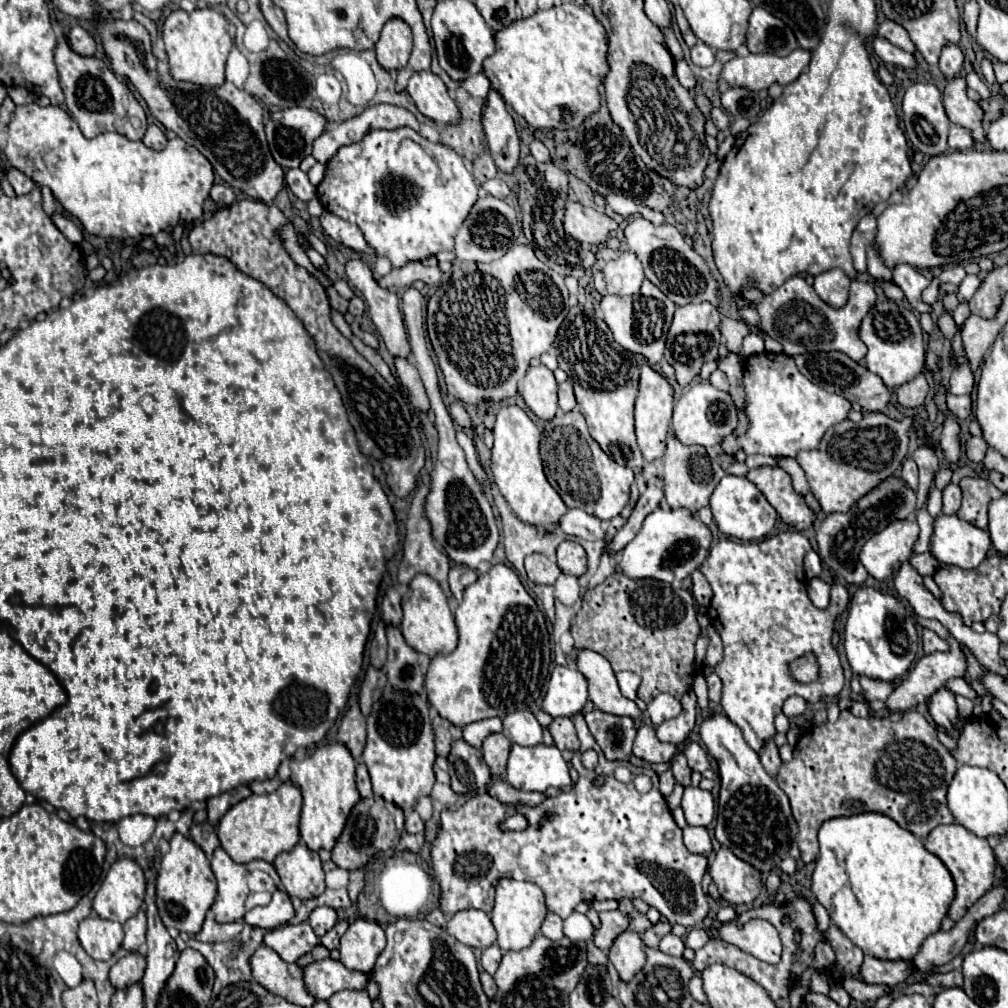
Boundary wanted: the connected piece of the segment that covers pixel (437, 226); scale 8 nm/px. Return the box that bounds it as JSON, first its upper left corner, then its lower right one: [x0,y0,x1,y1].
[316,128,478,268]

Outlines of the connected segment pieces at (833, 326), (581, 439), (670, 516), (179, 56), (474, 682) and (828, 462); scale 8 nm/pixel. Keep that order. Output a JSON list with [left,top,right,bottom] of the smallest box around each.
[[734,276,876,362],[540,410,634,520],[622,508,712,582],[162,8,232,86],[426,564,550,728],[796,412,910,514]]

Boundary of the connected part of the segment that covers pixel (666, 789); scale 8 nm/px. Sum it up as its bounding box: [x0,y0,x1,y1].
[660,770,676,798]

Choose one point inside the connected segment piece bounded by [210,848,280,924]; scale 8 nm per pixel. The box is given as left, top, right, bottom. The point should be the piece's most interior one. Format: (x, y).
(234, 898)

